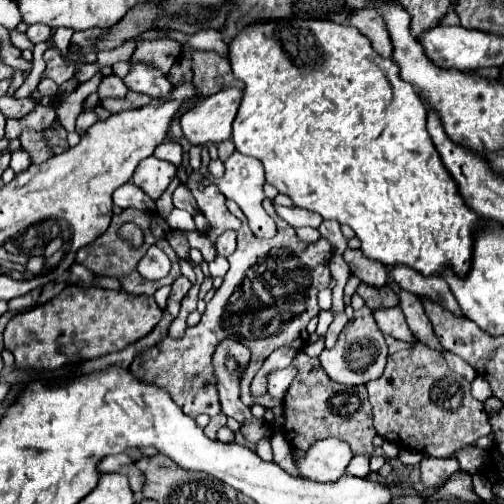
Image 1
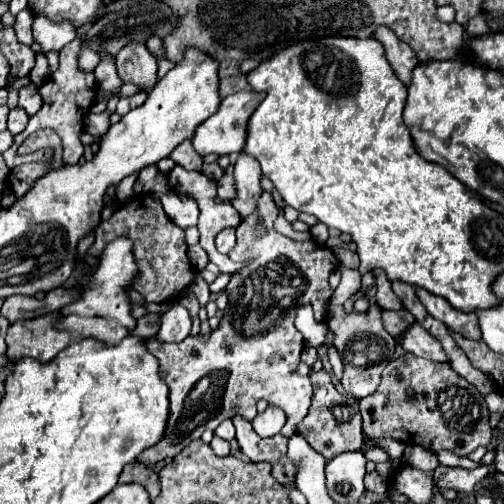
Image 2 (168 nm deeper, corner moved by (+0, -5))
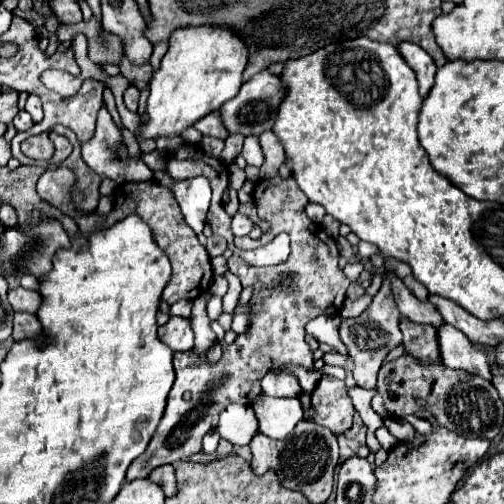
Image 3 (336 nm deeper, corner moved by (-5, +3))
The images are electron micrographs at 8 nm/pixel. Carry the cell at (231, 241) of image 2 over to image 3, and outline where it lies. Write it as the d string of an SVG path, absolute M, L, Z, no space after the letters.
M237 212L237 214L235 214L233 224L231 224L231 228L233 228L233 234L235 234L235 236L247 236L247 234L253 230L253 226L255 226L255 222L253 222L249 216L241 214L241 212Z

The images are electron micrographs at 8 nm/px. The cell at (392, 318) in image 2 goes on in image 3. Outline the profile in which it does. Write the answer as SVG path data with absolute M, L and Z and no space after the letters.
M403 320L401 332L403 332L405 352L411 354L419 364L429 364L429 362L441 364L437 330L433 326L421 326L421 324Z

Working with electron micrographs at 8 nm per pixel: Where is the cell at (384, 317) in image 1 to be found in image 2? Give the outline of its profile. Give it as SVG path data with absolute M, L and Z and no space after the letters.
M418 322L410 324L408 330L400 334L398 344L414 356L422 356L422 358L428 358L434 362L446 362L448 360L440 342L436 338L432 338Z

